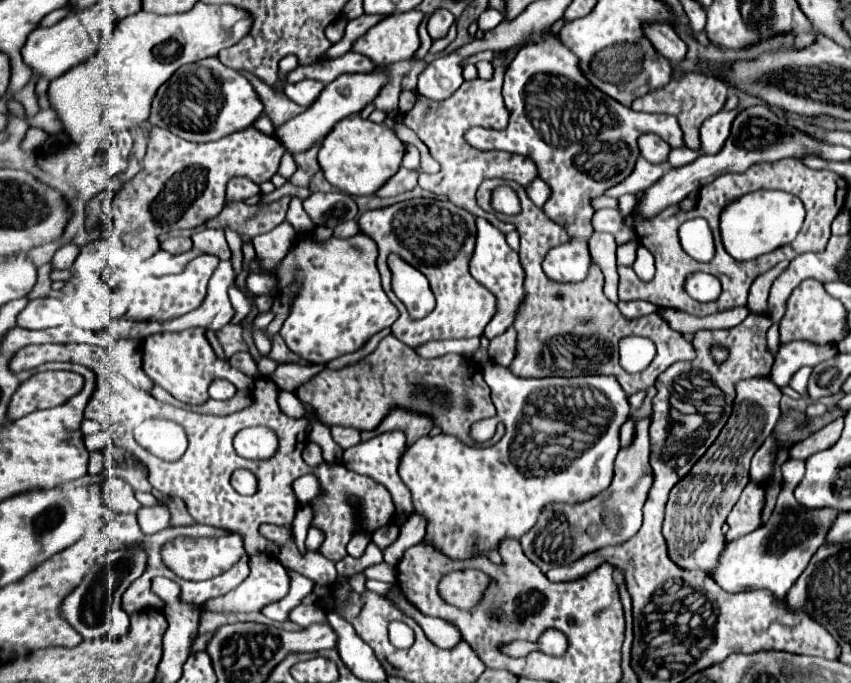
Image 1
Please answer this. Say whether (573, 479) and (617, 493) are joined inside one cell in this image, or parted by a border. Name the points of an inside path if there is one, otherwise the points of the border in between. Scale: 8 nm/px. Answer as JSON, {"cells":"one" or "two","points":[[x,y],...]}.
{"cells":"two","points":[[560,504],[576,505],[586,503],[588,500],[599,495],[599,493],[605,491],[605,489],[608,489],[614,477],[615,464]]}

